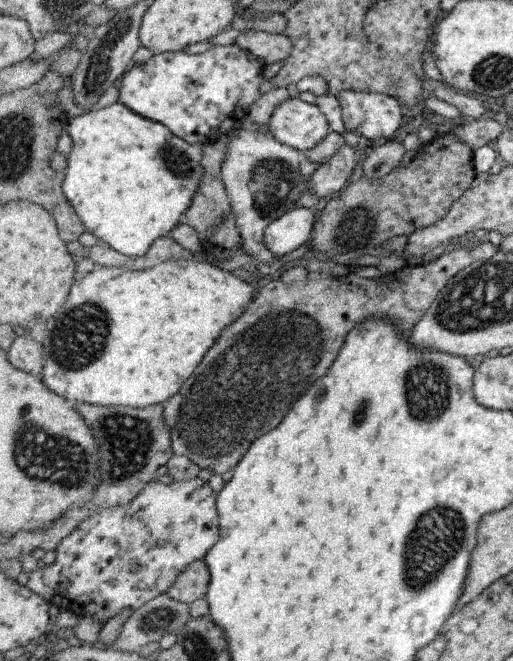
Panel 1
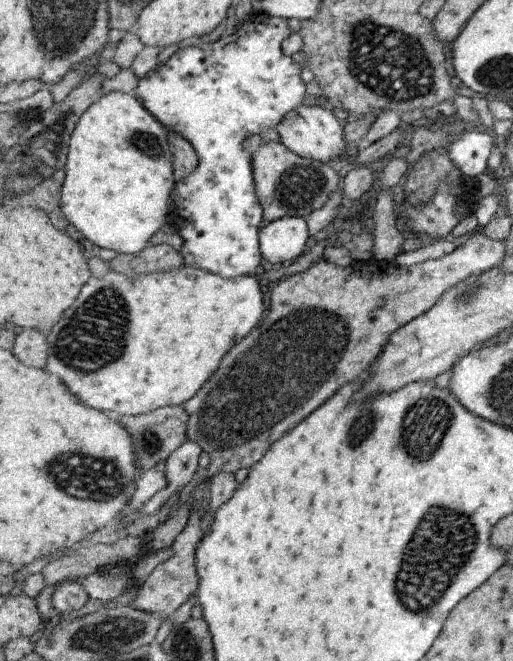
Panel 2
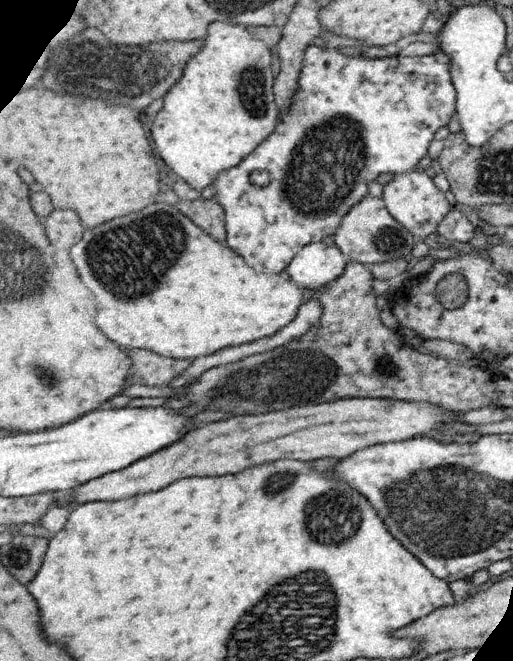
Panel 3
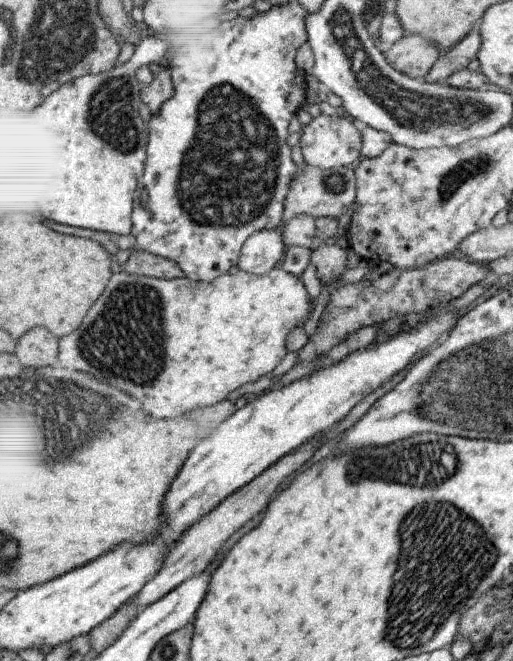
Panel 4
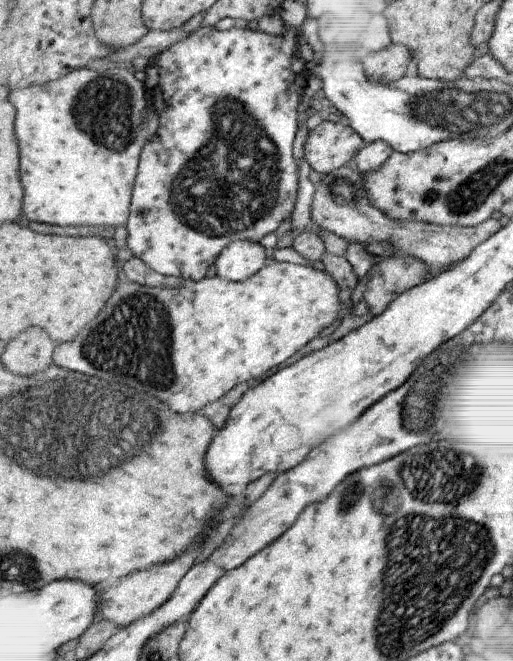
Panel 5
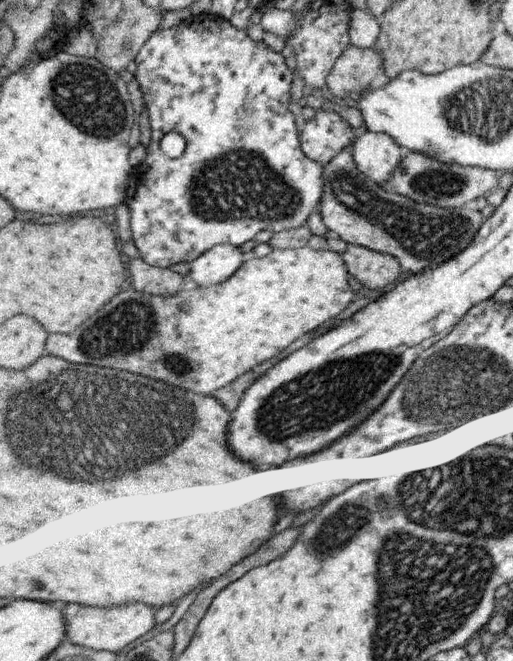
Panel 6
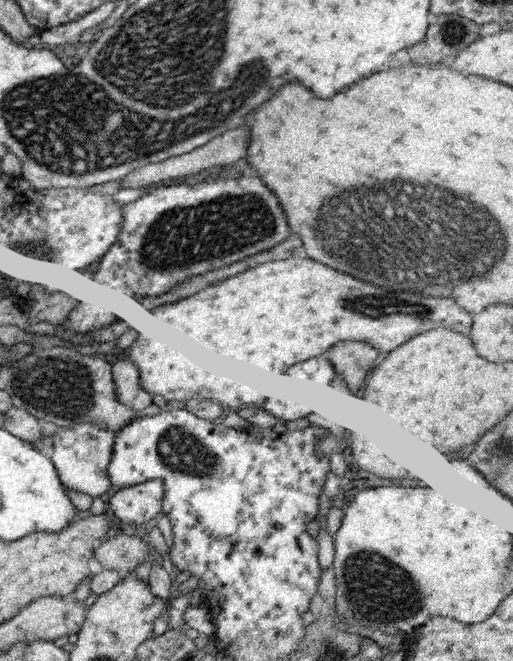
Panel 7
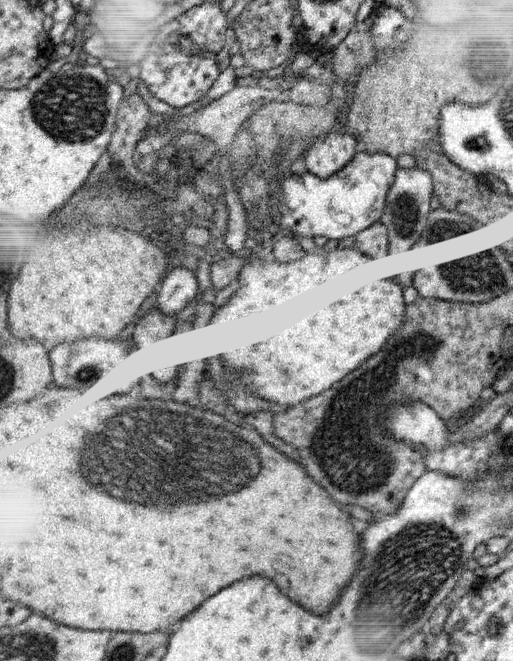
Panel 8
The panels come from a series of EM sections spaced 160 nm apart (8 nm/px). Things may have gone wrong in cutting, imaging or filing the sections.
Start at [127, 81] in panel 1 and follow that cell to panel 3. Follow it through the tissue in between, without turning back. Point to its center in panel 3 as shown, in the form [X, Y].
[352, 120]

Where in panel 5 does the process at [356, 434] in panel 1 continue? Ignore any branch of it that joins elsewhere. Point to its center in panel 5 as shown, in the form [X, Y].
[278, 658]

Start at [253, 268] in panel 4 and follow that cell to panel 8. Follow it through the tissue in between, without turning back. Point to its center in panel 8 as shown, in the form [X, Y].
[181, 286]

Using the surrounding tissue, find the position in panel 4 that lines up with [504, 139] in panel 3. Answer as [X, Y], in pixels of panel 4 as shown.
[365, 37]

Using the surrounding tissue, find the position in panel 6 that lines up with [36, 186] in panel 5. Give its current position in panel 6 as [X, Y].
[32, 174]

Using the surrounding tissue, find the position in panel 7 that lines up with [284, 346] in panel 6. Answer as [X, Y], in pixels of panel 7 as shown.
[237, 290]

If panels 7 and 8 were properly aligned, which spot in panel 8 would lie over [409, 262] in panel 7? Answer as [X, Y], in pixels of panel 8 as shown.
[129, 423]

